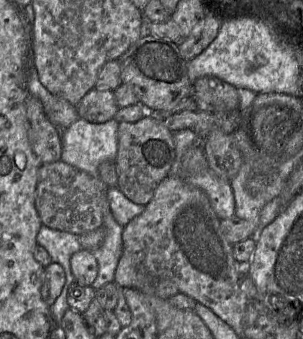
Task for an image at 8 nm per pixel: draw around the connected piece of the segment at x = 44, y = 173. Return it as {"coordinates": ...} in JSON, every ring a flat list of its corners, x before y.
{"coordinates":[[63,161,42,164,38,173,35,206,42,225,81,235,102,226,103,194,108,187,97,177]]}

